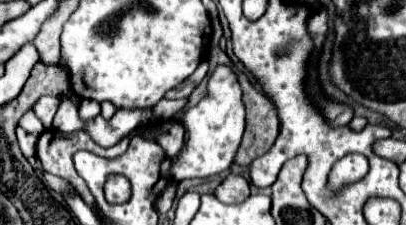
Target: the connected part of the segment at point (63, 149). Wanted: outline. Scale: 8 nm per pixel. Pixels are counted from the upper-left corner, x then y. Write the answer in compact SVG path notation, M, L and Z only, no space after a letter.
M45 131L37 141L37 159L41 161L45 171L71 181L77 193L83 197L83 201L95 209L95 199L89 187L73 167L73 159L71 159L73 153L88 150L101 157L112 159L125 153L128 146L129 139L122 139L113 147L99 147L97 143L91 141L91 137L85 131L77 131L69 135L63 135L59 131Z

